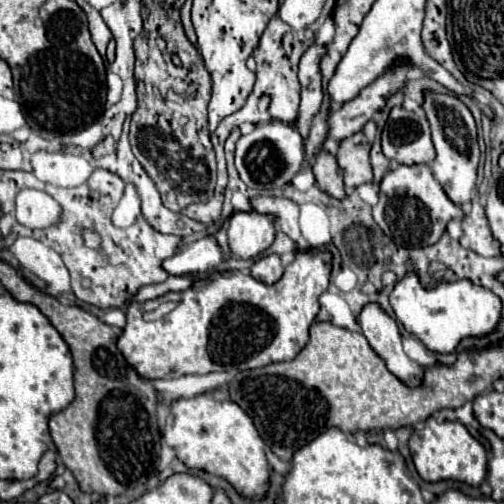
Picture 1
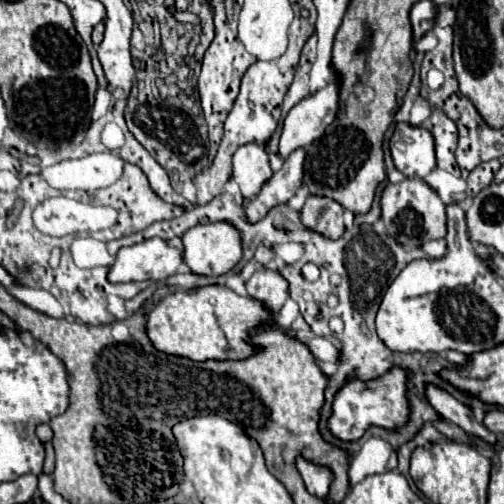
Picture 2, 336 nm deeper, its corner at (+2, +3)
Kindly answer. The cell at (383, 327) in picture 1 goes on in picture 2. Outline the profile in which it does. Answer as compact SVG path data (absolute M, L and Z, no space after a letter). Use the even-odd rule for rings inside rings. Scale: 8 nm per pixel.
M428 384L426 386L426 400L442 418L454 422L456 426L460 426L468 434L474 434L486 442L496 442L496 436L490 430L486 430L484 424L474 420L472 410L466 404L462 404L460 400L456 400L452 394L448 394L444 388L440 388L436 384Z

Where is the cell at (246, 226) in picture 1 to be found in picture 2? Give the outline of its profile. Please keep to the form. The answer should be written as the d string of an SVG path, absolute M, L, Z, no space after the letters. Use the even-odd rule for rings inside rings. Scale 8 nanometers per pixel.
M212 222L190 228L184 236L184 262L196 274L220 276L242 258L242 236L228 222Z

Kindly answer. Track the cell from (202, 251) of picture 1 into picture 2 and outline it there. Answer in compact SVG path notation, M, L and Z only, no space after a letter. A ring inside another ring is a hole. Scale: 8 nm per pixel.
M150 238L130 248L120 248L114 266L110 266L110 282L140 282L152 280L160 282L176 274L178 266L184 262L182 250L170 246L162 238Z

